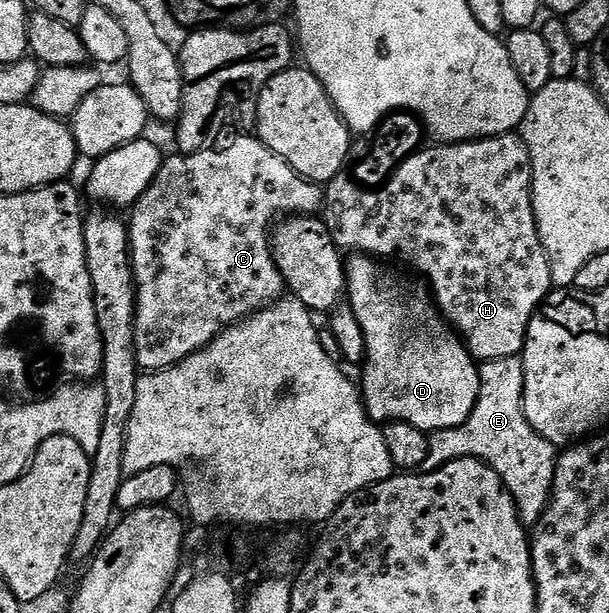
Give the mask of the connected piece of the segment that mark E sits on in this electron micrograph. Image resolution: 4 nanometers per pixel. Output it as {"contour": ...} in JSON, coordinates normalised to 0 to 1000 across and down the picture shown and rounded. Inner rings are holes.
{"contour":[[[819,584],[788,597],[788,644],[778,672],[755,695],[718,701],[704,713],[696,767],[722,767],[754,747],[782,747],[795,754],[824,783],[837,803],[854,850],[862,860],[878,860],[893,838],[906,808],[915,729],[898,721],[864,685],[860,670],[860,586]]]}

